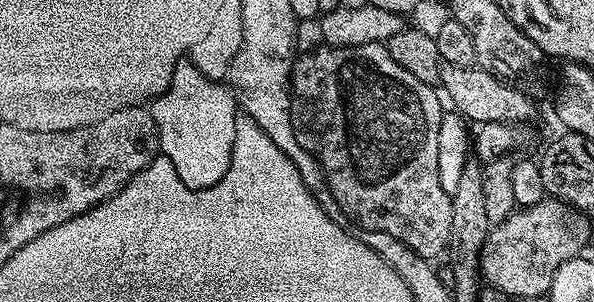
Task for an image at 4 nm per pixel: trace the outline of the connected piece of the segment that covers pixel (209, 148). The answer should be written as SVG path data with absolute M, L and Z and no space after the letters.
M188 60L176 64L172 84L168 84L161 96L153 99L148 114L156 131L157 149L162 149L159 150L161 157L172 160L176 176L180 176L189 190L214 186L224 172L228 172L239 112L233 89L219 79L204 76L204 72Z

